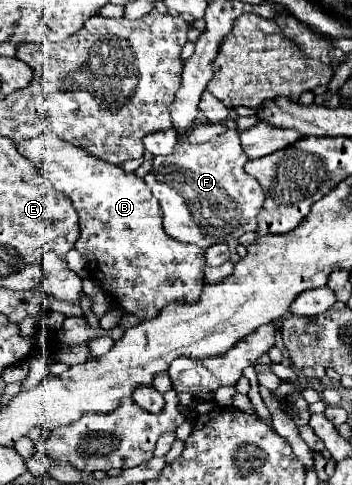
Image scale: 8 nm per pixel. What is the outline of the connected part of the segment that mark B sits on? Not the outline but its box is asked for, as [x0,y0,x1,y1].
[17,133,205,319]

